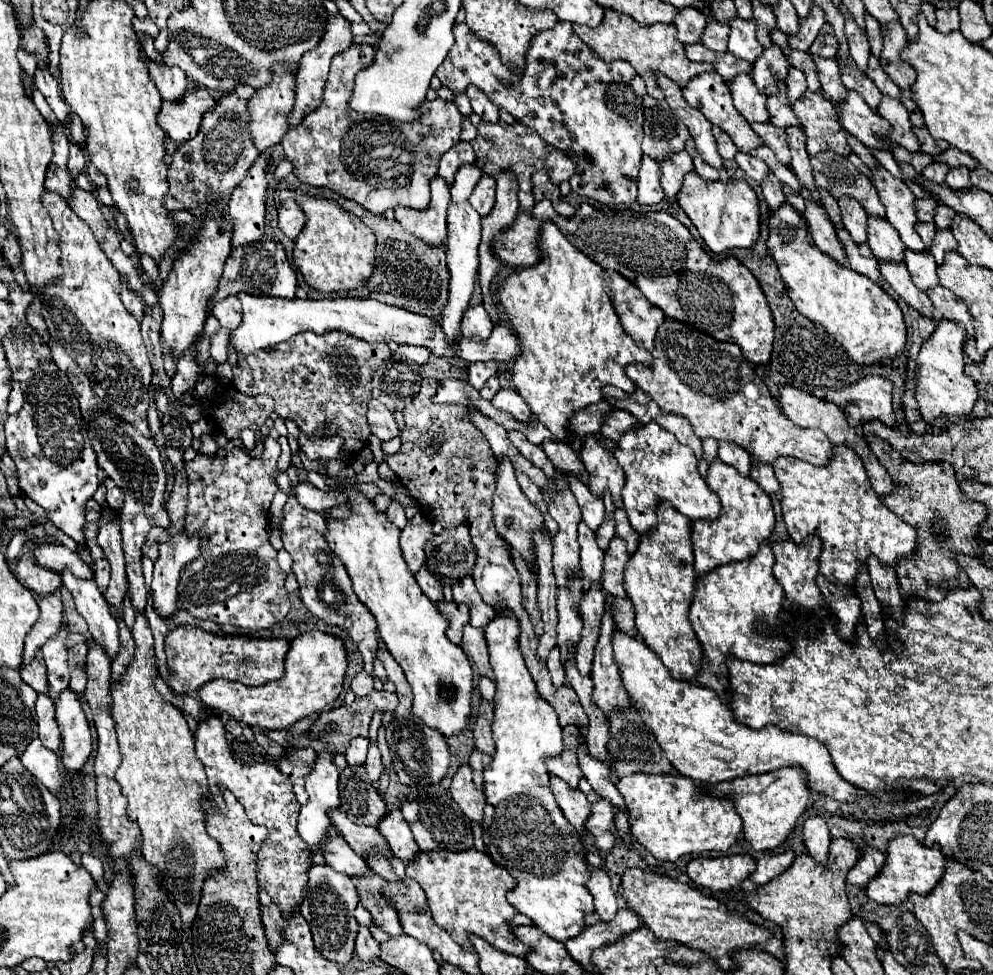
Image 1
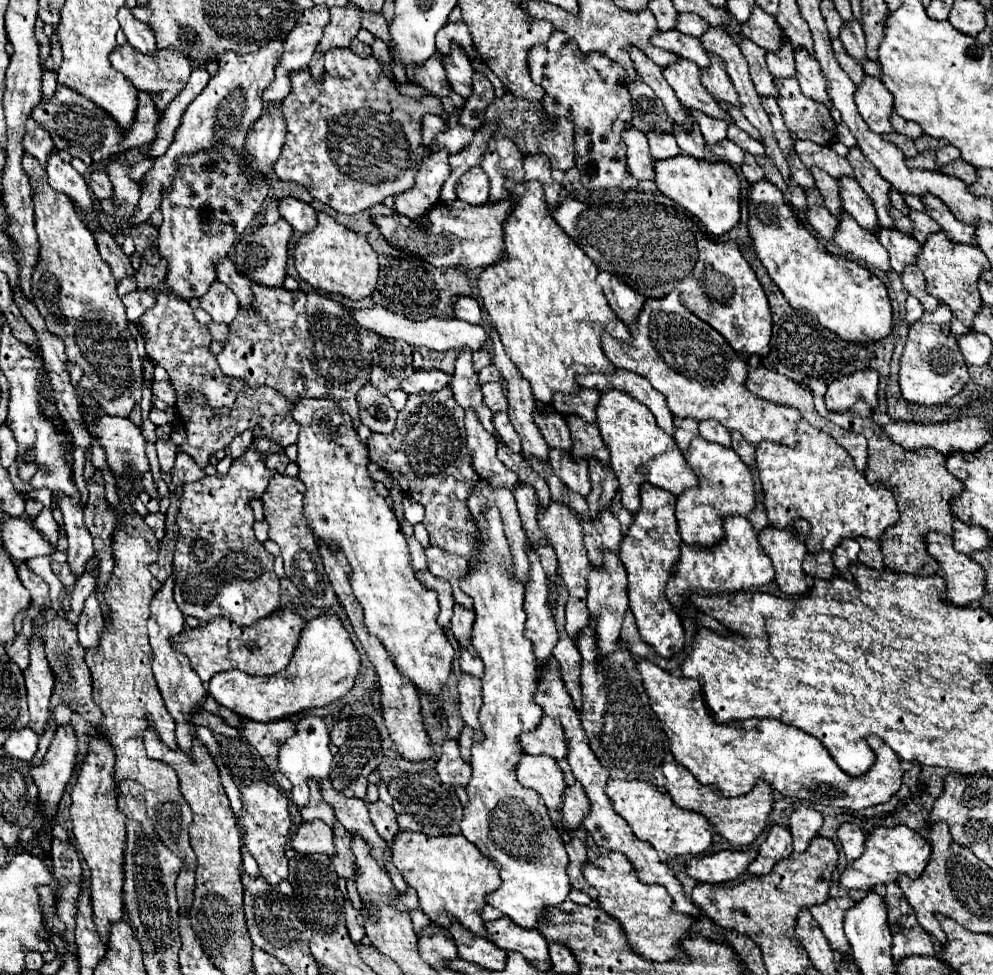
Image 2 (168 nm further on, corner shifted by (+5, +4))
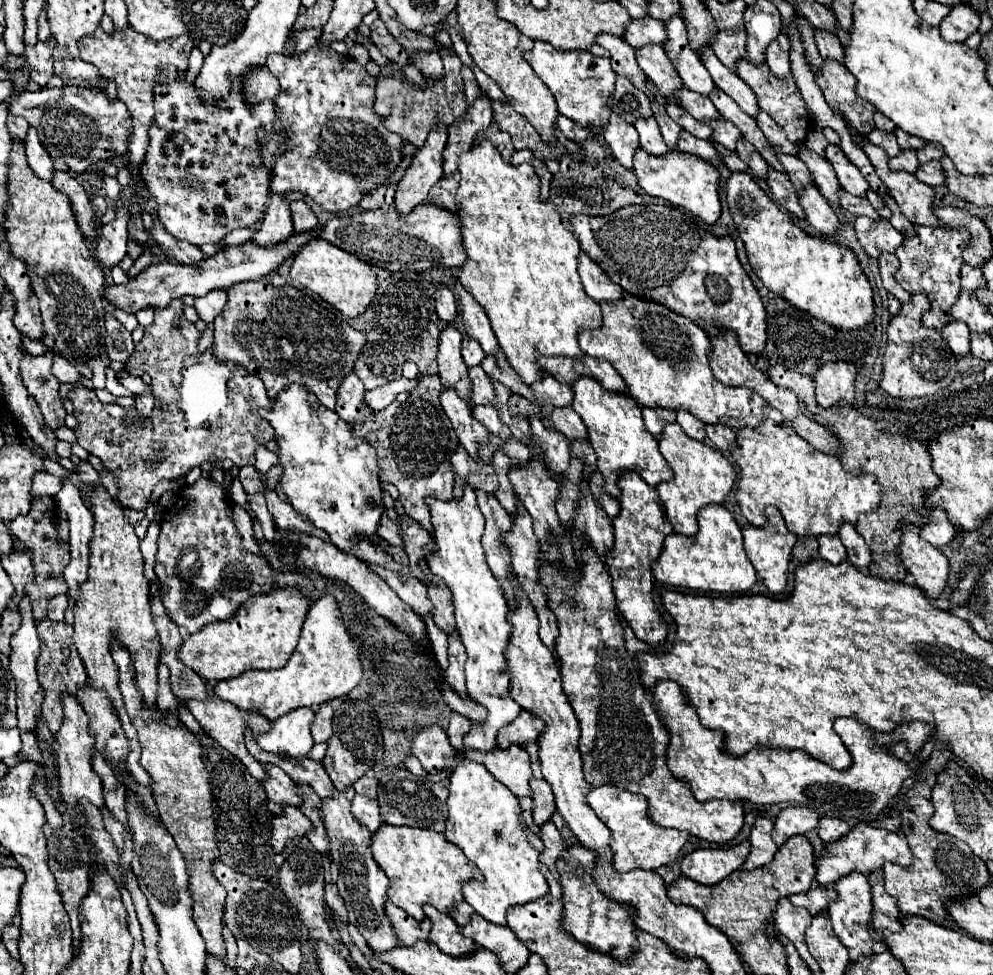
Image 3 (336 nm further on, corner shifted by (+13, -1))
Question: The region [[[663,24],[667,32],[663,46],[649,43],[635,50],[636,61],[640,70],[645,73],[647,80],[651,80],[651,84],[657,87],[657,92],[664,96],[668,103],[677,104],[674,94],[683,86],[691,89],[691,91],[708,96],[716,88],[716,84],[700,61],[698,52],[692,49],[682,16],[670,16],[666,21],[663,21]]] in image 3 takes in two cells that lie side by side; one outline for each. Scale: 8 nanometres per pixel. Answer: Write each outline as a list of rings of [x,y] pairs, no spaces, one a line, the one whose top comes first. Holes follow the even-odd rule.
[[[670,16],[663,24],[667,36],[662,47],[682,79],[683,86],[708,96],[716,88],[716,84],[700,61],[698,52],[692,49],[682,16]]]
[[[649,43],[636,49],[635,56],[640,70],[645,73],[647,80],[651,80],[651,84],[657,87],[657,92],[664,96],[668,103],[677,104],[674,94],[683,87],[682,79],[663,47]]]

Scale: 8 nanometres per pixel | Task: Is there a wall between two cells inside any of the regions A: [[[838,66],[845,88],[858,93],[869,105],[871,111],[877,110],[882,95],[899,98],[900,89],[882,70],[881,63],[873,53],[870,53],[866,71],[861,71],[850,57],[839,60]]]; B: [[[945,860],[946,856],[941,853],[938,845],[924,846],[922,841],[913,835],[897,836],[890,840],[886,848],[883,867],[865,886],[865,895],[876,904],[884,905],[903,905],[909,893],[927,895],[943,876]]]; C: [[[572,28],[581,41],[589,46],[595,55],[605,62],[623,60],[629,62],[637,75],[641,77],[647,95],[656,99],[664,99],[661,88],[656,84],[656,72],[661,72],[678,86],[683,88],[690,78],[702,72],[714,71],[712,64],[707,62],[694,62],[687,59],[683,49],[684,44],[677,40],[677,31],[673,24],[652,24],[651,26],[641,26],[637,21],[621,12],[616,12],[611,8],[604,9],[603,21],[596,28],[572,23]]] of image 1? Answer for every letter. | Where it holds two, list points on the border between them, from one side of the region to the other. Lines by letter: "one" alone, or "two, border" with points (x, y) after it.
A: two, border (864, 71), (874, 83), (882, 94)
B: one
C: one

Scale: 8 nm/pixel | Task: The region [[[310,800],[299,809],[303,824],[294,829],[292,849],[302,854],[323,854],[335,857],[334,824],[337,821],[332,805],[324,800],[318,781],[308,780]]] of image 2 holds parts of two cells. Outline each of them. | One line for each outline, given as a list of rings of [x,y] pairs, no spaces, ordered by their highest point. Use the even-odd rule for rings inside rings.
[[[310,779],[308,780],[308,786],[310,790],[310,800],[308,805],[305,805],[305,808],[299,809],[301,818],[306,822],[320,820],[322,823],[326,823],[327,826],[334,829],[337,818],[332,805],[324,800],[319,782]]]
[[[320,820],[304,821],[294,829],[290,846],[302,854],[323,854],[328,858],[336,855],[333,829]]]

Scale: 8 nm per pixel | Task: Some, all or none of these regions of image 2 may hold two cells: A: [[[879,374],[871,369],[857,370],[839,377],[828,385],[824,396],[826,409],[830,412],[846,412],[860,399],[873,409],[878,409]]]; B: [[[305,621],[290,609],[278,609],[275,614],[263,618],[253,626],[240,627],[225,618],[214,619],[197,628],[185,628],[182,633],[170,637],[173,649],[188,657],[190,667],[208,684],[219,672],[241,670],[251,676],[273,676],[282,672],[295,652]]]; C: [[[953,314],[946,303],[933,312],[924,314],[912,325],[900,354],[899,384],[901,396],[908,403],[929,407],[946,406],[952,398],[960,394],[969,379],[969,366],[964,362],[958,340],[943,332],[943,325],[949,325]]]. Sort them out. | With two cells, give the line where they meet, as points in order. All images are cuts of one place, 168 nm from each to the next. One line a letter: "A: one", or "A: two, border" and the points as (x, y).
A: one
B: one
C: one

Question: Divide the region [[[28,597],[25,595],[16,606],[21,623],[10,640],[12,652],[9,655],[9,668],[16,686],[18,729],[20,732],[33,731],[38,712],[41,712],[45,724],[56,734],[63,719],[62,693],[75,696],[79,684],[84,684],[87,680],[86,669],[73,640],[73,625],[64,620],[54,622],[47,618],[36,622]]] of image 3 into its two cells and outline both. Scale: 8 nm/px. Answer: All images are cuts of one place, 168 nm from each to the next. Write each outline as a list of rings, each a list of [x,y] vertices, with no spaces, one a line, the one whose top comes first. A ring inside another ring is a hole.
[[[25,595],[20,600],[20,604],[16,606],[20,613],[21,623],[17,633],[14,633],[10,640],[12,652],[9,655],[9,668],[16,686],[17,721],[20,732],[34,730],[44,697],[44,690],[40,687],[36,671],[36,660],[38,660],[38,654],[40,654],[40,638],[37,635],[36,620],[35,616],[32,615],[30,599],[28,597],[28,595]]]
[[[44,618],[36,622],[36,629],[40,638],[40,654],[36,660],[36,671],[40,687],[44,690],[41,713],[45,719],[45,724],[48,724],[53,734],[56,734],[60,728],[61,719],[63,719],[62,693],[67,692],[75,696],[79,684],[84,684],[87,680],[87,674],[73,640],[73,625],[64,622],[64,620],[54,622]]]

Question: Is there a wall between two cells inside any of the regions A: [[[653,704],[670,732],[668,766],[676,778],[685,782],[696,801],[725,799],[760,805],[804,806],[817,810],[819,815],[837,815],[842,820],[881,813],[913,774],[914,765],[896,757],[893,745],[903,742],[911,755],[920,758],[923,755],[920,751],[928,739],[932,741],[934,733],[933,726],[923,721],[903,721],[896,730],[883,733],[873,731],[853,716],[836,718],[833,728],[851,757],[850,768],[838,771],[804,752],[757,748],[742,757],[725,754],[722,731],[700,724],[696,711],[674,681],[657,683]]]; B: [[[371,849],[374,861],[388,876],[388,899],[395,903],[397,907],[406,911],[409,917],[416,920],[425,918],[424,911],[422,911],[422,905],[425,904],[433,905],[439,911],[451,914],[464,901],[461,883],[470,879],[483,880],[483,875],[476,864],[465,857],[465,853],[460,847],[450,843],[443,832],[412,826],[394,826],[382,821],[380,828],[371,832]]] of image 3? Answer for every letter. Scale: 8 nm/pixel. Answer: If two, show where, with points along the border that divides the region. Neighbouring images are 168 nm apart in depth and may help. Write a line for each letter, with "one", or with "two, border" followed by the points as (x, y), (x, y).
A: one
B: one

